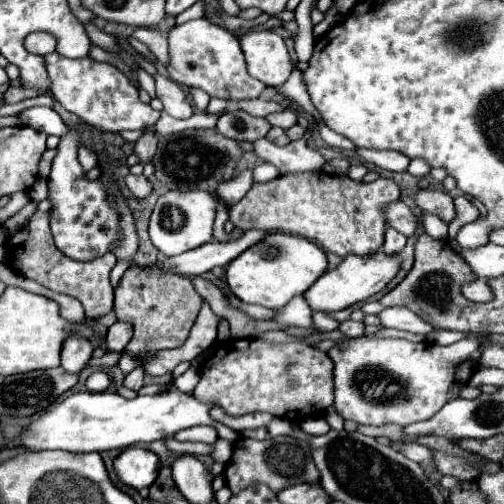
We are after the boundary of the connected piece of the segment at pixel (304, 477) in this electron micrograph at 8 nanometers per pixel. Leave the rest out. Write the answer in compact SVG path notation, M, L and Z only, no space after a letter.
M279 435L265 441L245 439L245 437L237 439L233 443L233 457L225 467L225 483L233 491L233 495L243 491L251 483L265 483L269 489L277 493L297 483L317 483L317 481L319 481L319 473L313 465L309 445L301 439L287 437L287 435Z

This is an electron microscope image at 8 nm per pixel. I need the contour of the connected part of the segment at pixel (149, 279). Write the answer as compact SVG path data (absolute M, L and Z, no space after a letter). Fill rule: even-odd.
M129 267L114 290L113 311L119 321L131 321L133 337L125 347L125 355L139 361L149 359L161 349L181 347L189 335L189 329L201 309L203 299L195 291L189 277L157 273L157 269L145 271L143 267Z

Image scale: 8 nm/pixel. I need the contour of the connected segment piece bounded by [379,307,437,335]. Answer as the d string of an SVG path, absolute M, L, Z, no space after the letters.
M389 307L389 309L379 313L379 319L381 319L383 327L405 329L405 331L411 331L411 333L427 335L431 331L437 331L435 325L427 325L427 321L417 317L417 313L413 313L409 307Z

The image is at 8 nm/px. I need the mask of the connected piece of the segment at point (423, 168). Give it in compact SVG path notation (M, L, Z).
M413 159L407 171L409 171L411 175L415 175L415 177L423 177L423 175L429 175L431 167L427 165L427 161L425 161L425 159Z

